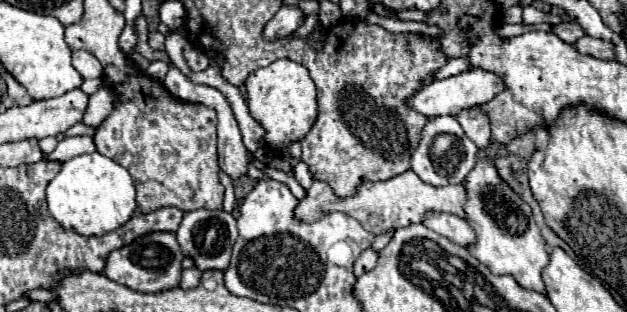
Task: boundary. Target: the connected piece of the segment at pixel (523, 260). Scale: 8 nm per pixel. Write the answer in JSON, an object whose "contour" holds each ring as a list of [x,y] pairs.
{"contour":[[[478,150],[476,166],[468,172],[462,186],[466,190],[466,220],[476,232],[476,242],[468,246],[468,252],[494,274],[510,274],[522,288],[546,294],[542,268],[548,264],[548,248],[534,222],[532,208],[516,192],[512,192],[508,182],[500,180],[486,150]]]}

